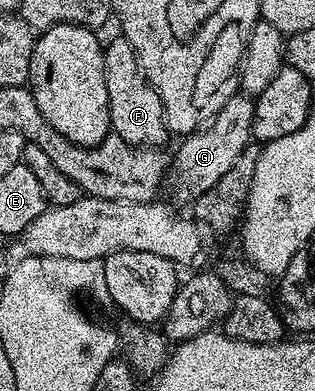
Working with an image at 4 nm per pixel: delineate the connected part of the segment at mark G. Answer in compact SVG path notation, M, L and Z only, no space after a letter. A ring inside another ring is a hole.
M233 94L224 101L222 110L218 110L218 114L204 127L197 132L187 133L181 139L184 141L181 142L176 157L171 157L170 171L166 176L166 192L168 188L174 199L192 202L197 196L210 190L210 186L214 186L214 182L218 182L218 178L222 178L222 174L226 174L226 170L234 166L238 154L249 147L255 109L256 105L249 97Z

